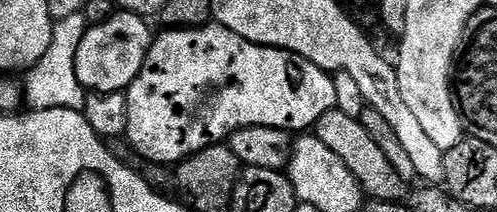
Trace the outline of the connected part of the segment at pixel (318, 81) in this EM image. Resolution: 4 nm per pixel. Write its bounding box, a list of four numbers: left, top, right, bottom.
[125,22,337,166]

